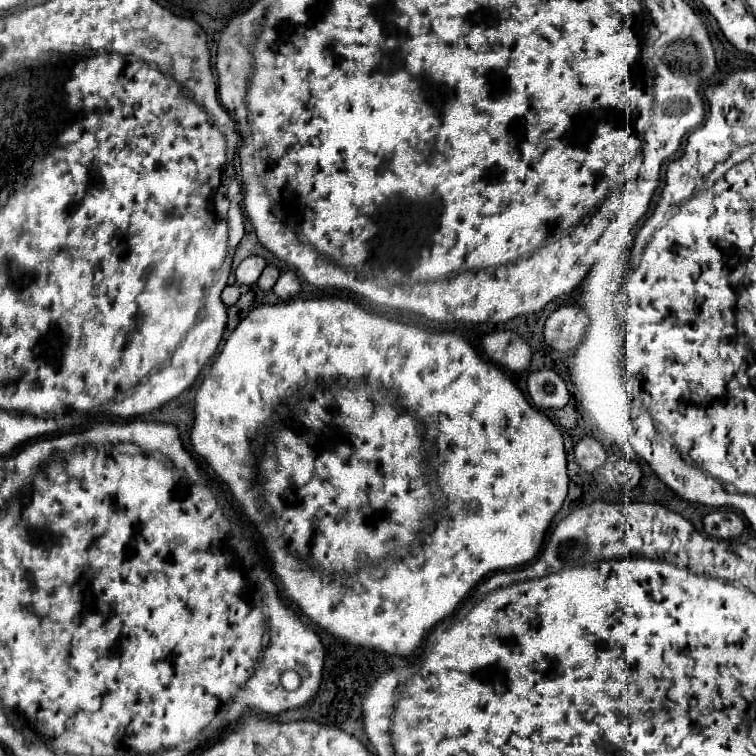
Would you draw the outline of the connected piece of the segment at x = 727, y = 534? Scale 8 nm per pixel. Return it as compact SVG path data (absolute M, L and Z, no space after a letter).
M715 510L703 518L705 532L719 540L731 540L741 536L745 530L745 520L733 510Z

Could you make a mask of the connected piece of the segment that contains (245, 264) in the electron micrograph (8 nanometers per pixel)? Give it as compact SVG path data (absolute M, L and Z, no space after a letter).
M249 256L249 258L245 258L237 266L237 270L235 270L237 284L239 286L241 284L255 284L259 280L259 276L261 276L261 272L263 272L265 266L267 266L265 264L265 258L261 258L261 256Z

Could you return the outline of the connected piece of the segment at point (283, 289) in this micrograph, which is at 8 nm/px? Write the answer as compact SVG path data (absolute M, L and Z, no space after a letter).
M283 272L277 280L277 284L273 286L273 292L281 298L281 300L291 300L297 292L299 292L299 278L295 276L295 272Z

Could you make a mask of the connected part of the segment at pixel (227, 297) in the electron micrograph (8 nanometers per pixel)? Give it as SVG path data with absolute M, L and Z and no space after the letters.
M233 284L233 286L227 286L221 294L221 300L225 306L233 306L237 300L239 300L239 286Z

